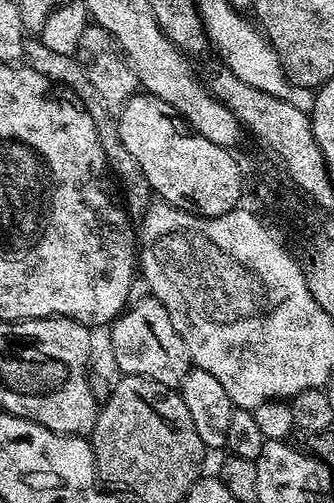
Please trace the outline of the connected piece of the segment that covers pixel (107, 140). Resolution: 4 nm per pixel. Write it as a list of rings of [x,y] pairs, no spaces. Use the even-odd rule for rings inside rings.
[[[37,38],[24,39],[22,59],[25,61],[26,67],[37,70],[37,74],[49,78],[56,85],[66,86],[78,97],[83,107],[86,108],[87,113],[93,118],[93,126],[97,126],[97,138],[101,140],[101,150],[105,150],[108,169],[114,175],[115,172],[119,175],[119,180],[123,183],[124,190],[127,191],[125,207],[128,213],[132,217],[142,218],[147,213],[147,205],[153,198],[150,189],[147,187],[147,179],[141,170],[141,166],[137,166],[133,154],[129,154],[129,150],[125,150],[125,142],[121,142],[121,134],[119,133],[116,117],[103,105],[101,98],[97,98],[97,94],[91,89],[91,83],[83,70],[82,63],[74,55],[68,54],[66,51],[49,50],[49,46],[45,46]]]

